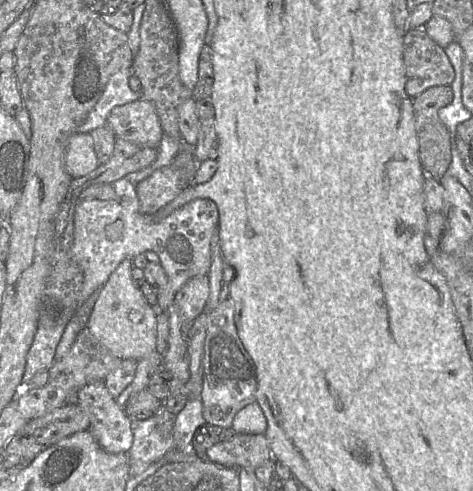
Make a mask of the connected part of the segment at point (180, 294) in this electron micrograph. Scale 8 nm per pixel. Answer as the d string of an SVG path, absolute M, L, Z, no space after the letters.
M197 276L187 281L176 293L174 303L181 317L193 324L204 311L209 298L210 284L208 276Z

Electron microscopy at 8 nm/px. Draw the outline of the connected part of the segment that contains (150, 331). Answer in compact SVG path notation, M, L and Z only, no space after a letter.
M133 259L123 260L108 282L100 288L100 294L87 324L91 335L112 355L120 359L141 360L157 351L157 315L147 304L141 291L132 280Z

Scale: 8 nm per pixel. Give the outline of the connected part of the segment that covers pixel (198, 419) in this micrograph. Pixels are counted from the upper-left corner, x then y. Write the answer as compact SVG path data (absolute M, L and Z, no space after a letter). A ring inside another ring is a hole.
M190 380L186 384L189 400L184 409L177 415L174 427L175 450L192 452L192 441L195 432L206 424L203 417L201 397L190 395Z

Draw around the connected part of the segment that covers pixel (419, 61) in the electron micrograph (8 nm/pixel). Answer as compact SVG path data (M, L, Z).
M424 29L407 30L403 42L403 63L405 68L405 91L413 99L429 88L451 86L454 80L453 67L444 50L434 43Z

